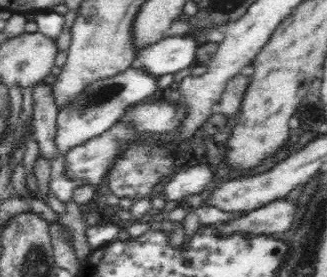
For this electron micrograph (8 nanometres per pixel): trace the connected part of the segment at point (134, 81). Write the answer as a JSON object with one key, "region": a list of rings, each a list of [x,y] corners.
{"region":[[[131,67],[124,72],[92,81],[81,90],[79,95],[75,95],[71,101],[67,101],[67,105],[58,107],[57,129],[55,139],[53,139],[57,153],[51,160],[50,175],[50,190],[53,195],[60,201],[67,203],[75,189],[89,184],[87,181],[71,181],[65,177],[63,165],[66,160],[66,153],[70,149],[84,144],[91,138],[100,136],[105,130],[115,125],[125,109],[133,103],[155,98],[158,94],[157,77],[149,76],[141,68]]]}

